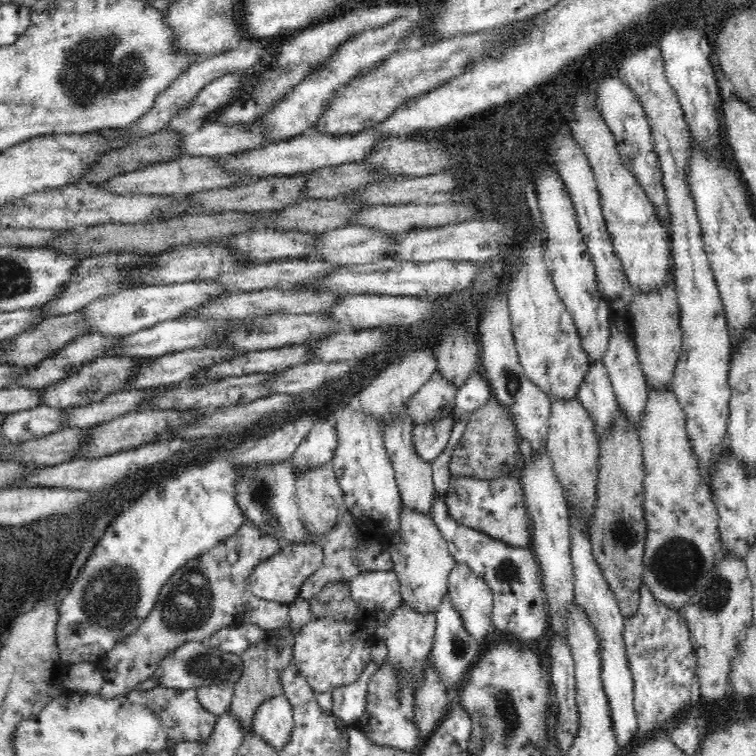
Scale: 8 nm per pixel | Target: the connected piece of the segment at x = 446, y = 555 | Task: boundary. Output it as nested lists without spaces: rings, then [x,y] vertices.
[[[403,505],[399,521],[398,532],[388,539],[387,549],[393,560],[393,571],[399,578],[402,598],[420,613],[435,614],[444,595],[449,592],[448,577],[456,559],[450,554],[444,535],[430,515]]]

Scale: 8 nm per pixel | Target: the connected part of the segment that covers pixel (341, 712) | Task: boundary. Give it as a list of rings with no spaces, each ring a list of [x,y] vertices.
[[[371,660],[360,678],[352,684],[335,688],[331,691],[333,696],[332,712],[348,727],[355,727],[356,722],[364,714],[366,708],[367,686],[370,677],[377,671],[377,665]]]

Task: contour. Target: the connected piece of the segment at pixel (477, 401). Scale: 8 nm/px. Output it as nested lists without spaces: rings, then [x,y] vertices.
[[[482,373],[472,374],[466,384],[460,390],[457,390],[455,397],[455,408],[450,417],[454,419],[455,424],[462,415],[469,416],[477,408],[482,408],[484,404],[493,396],[489,385],[485,381]]]

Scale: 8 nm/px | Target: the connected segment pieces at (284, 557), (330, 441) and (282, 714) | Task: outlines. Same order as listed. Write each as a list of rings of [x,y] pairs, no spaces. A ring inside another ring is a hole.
[[[288,544],[284,545],[269,559],[261,560],[246,580],[245,589],[252,595],[266,600],[274,600],[280,604],[290,604],[300,594],[305,580],[314,574],[322,564],[323,550],[316,544]]]
[[[324,417],[318,418],[310,433],[298,445],[290,459],[294,476],[307,468],[321,467],[331,462],[337,447],[334,426]]]
[[[282,694],[266,699],[254,713],[253,730],[280,752],[294,728],[292,705]]]

